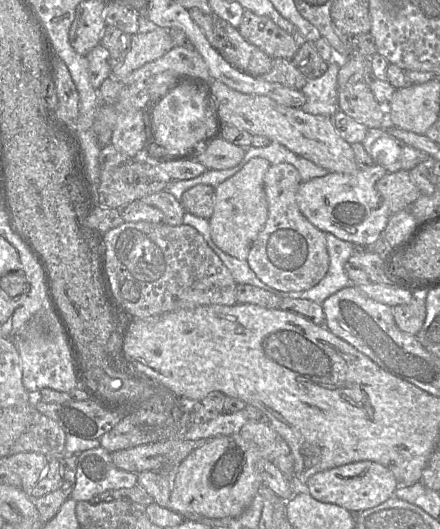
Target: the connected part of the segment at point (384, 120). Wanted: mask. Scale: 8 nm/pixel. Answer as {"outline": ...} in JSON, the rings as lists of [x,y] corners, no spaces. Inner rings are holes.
{"outline":[[[363,80],[340,90],[338,98],[339,109],[368,129],[395,127],[388,120],[386,108],[376,100]]]}

